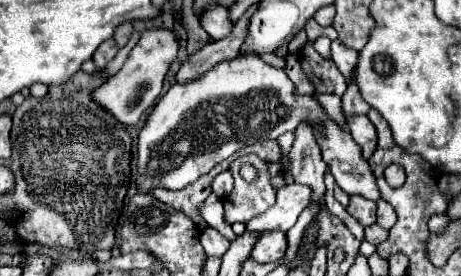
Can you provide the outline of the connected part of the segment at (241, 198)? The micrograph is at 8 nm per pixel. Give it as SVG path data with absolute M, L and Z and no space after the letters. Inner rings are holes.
M245 154L239 156L231 162L231 174L235 178L235 188L233 192L223 198L223 206L225 206L225 218L229 224L233 222L247 222L255 216L259 216L261 212L265 212L267 208L271 208L275 204L275 194L277 190L271 186L271 176L269 176L269 162L263 158L257 158L255 154ZM241 164L253 164L261 176L257 182L249 184L241 178L239 168Z

